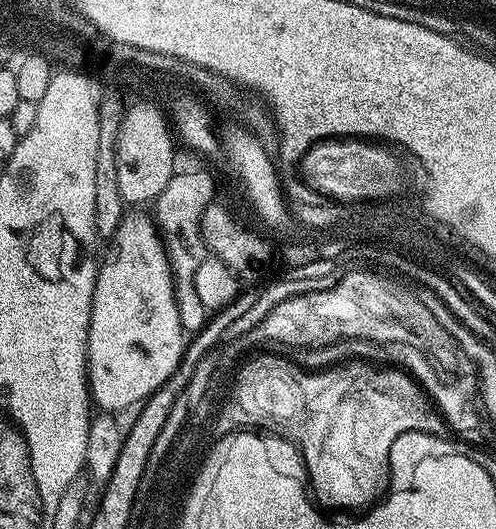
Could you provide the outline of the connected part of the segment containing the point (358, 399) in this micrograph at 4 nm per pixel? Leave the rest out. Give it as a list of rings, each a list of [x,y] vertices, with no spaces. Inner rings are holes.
[[[252,357],[244,363],[248,369],[242,364],[238,369],[244,377],[238,373],[234,377],[240,385],[240,405],[244,405],[244,409],[248,409],[252,417],[256,417],[256,427],[261,430],[269,429],[270,432],[293,441],[300,448],[304,465],[308,468],[307,484],[310,489],[312,484],[311,492],[325,510],[363,510],[371,506],[381,496],[380,485],[389,484],[388,460],[394,439],[398,439],[398,435],[403,433],[439,435],[446,429],[440,409],[407,372],[404,374],[396,369],[375,369],[364,361],[348,361],[345,365],[336,365],[321,373],[307,373],[284,357]]]

